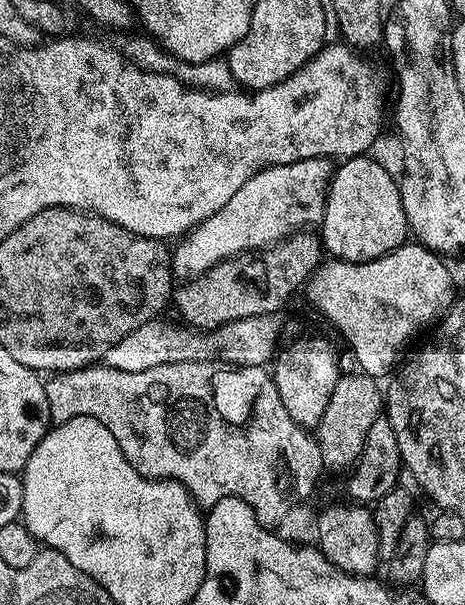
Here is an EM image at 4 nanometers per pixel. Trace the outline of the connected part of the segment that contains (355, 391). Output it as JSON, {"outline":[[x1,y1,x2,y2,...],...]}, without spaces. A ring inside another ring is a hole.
{"outline":[[361,371,345,372,337,380,334,391,330,393,330,401,322,414,320,425,314,429,316,442,322,451,322,459,329,470,347,470,360,458,360,452,366,443,366,435,370,435,370,427,374,427,386,405,386,397,381,386,379,389,376,385,379,385,377,378]]}

